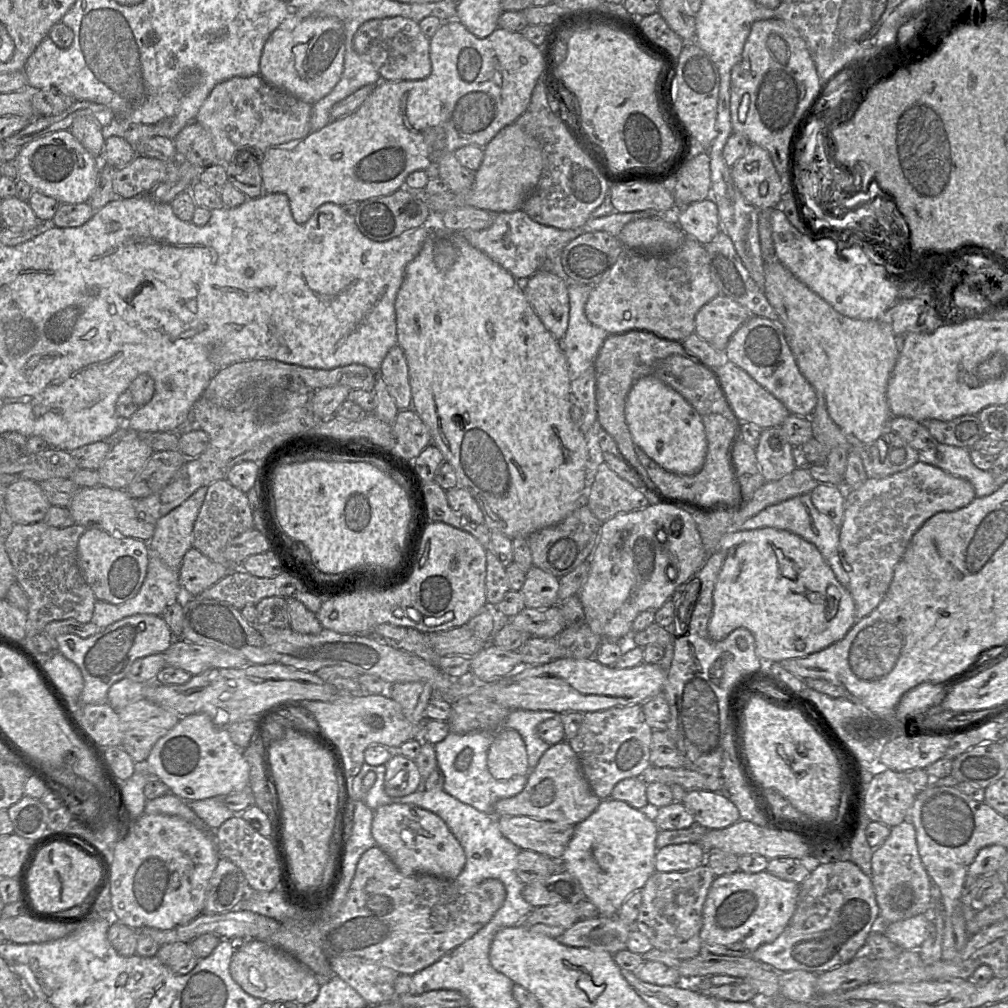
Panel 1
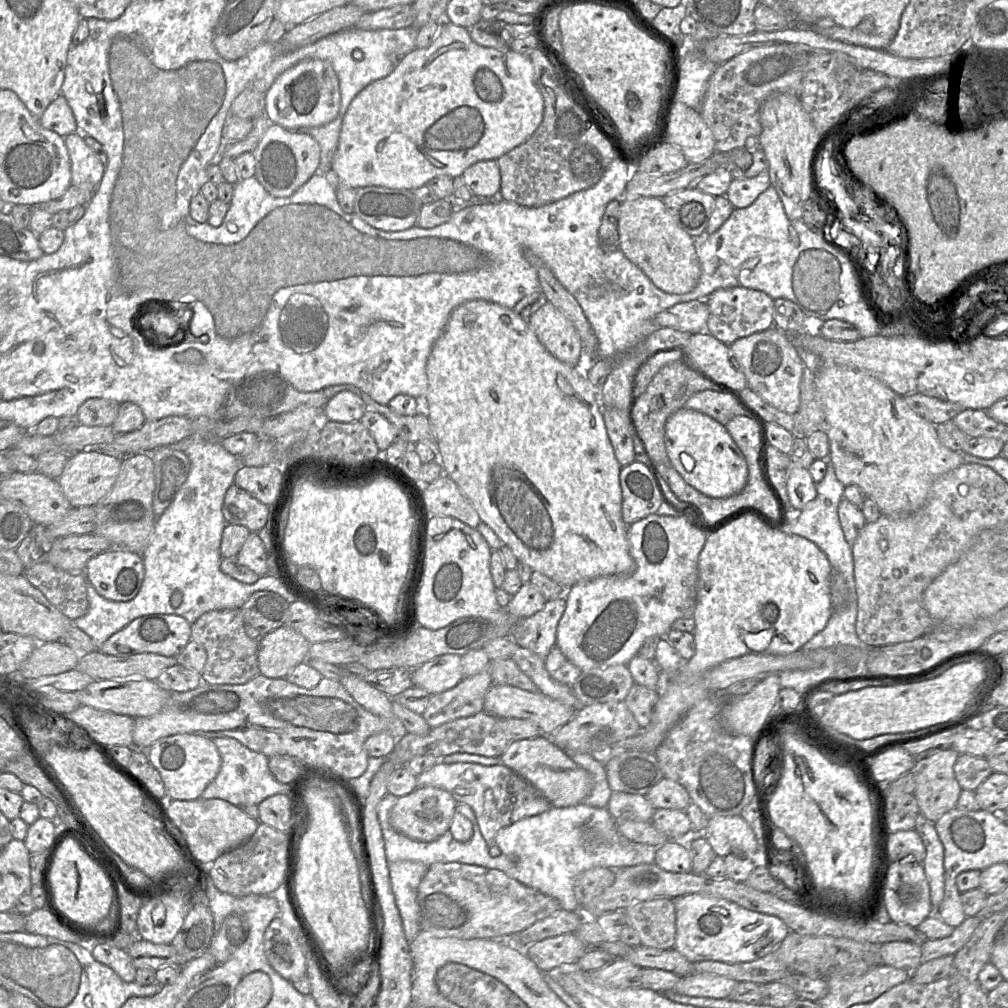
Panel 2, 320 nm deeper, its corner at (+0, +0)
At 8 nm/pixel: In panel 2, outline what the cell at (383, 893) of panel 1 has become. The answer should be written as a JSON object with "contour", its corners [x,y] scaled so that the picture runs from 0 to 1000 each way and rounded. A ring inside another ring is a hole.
{"contour":[[[454,855],[431,856],[425,859],[414,883],[417,924],[432,930],[455,932],[505,932],[536,912],[557,902],[555,894],[505,870],[499,864]]]}

